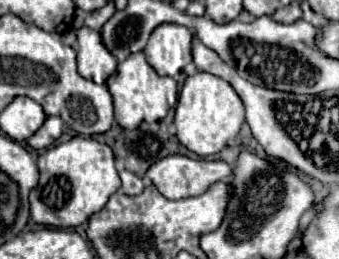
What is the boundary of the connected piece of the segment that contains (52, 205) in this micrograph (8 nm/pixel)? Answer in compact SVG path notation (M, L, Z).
M74 136L68 142L50 146L38 156L40 182L30 194L30 214L36 224L52 228L72 228L84 224L104 208L108 198L120 188L110 146L92 138Z

